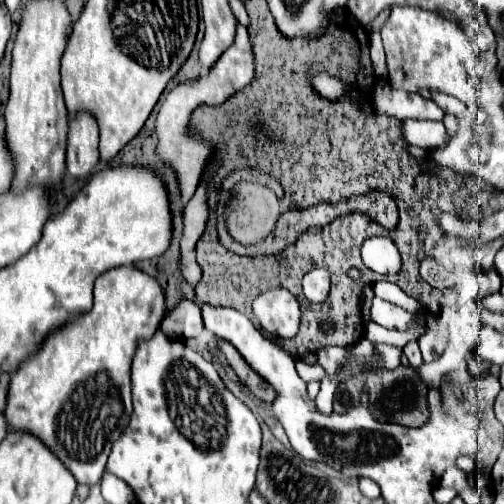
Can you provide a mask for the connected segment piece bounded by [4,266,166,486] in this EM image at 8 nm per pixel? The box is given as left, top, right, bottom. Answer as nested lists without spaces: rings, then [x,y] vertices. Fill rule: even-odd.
[[[134,266],[112,268],[104,272],[94,286],[94,306],[84,316],[76,318],[72,326],[60,328],[48,336],[36,356],[26,360],[18,372],[10,376],[6,394],[4,418],[8,430],[28,432],[42,440],[50,452],[74,474],[78,484],[92,486],[100,482],[108,452],[114,440],[124,432],[132,414],[130,400],[130,362],[138,340],[148,340],[164,316],[164,292],[160,284],[136,270]]]

